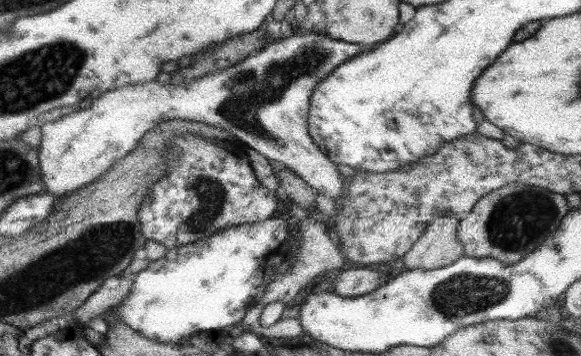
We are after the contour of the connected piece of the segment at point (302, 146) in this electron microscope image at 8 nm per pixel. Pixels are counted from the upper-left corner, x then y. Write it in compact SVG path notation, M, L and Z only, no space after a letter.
M298 31L285 38L276 36L267 39L257 53L247 56L237 64L207 73L185 84L173 85L169 83L169 79L162 84L153 80L124 85L107 93L101 93L92 100L89 108L61 116L54 122L41 124L37 160L43 188L45 192L59 197L91 184L103 172L107 172L111 165L131 152L148 129L163 121L183 119L229 131L240 146L250 147L268 161L283 163L285 168L292 170L317 193L323 194L327 200L337 204L337 200L345 196L344 179L338 174L337 167L311 141L311 136L307 132L307 105L311 89L323 77L327 77L327 73L332 73L332 69L337 65L350 60L361 51L364 50L359 45L337 41L335 38L317 33Z

